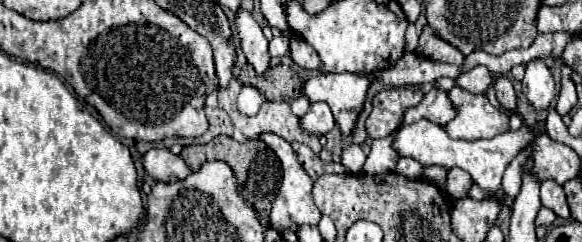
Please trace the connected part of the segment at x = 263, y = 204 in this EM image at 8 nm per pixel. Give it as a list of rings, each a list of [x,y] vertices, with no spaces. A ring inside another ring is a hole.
[[[217,136],[215,140],[211,140],[209,144],[203,146],[187,146],[181,152],[181,158],[185,160],[185,164],[197,172],[201,168],[203,162],[207,160],[223,160],[227,162],[239,182],[239,192],[249,190],[249,202],[258,212],[269,214],[269,208],[277,196],[277,188],[281,186],[281,164],[275,156],[275,152],[261,140],[249,140],[245,144],[229,138],[229,136]]]

